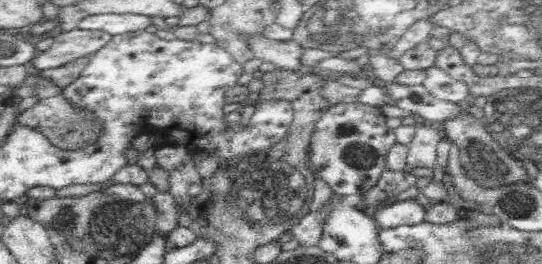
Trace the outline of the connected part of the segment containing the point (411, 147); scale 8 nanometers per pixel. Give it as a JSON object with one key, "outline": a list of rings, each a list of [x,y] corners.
{"outline":[[[417,125],[415,135],[407,145],[407,163],[413,167],[437,169],[437,145],[441,140],[437,130],[431,126]]]}

